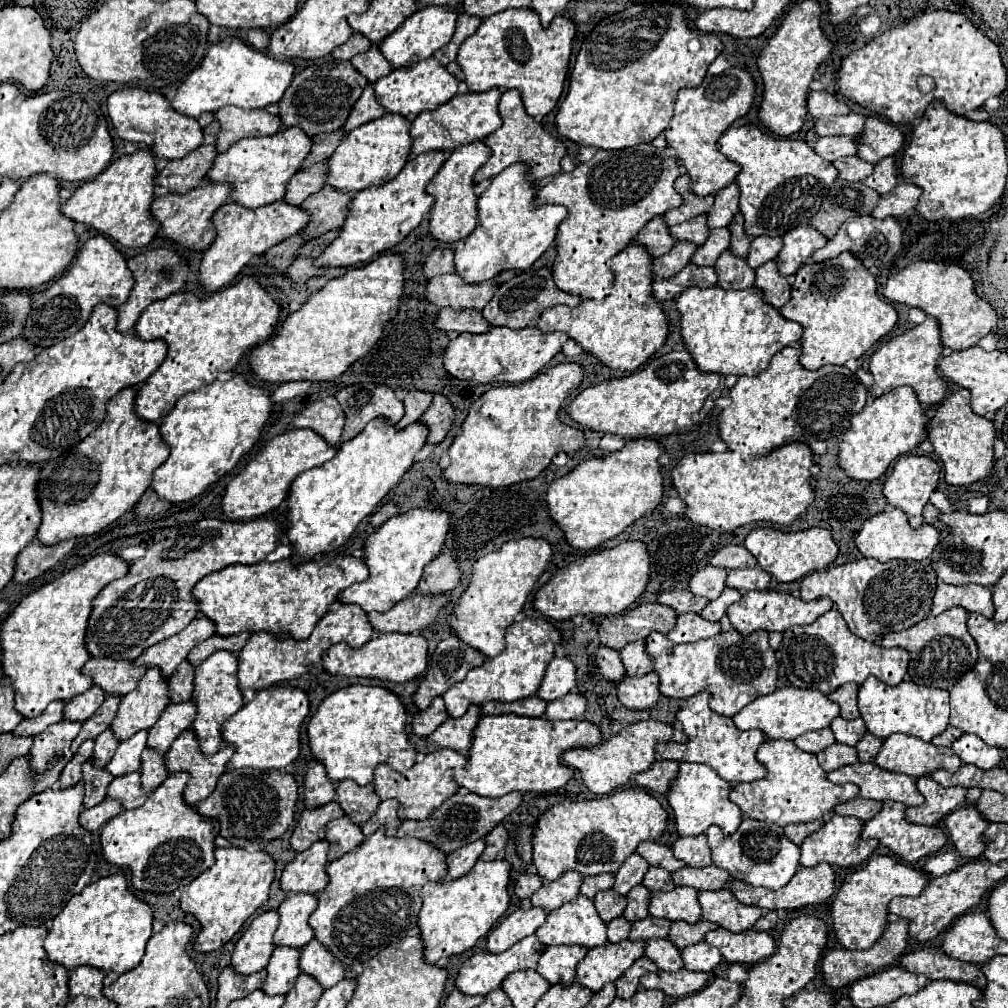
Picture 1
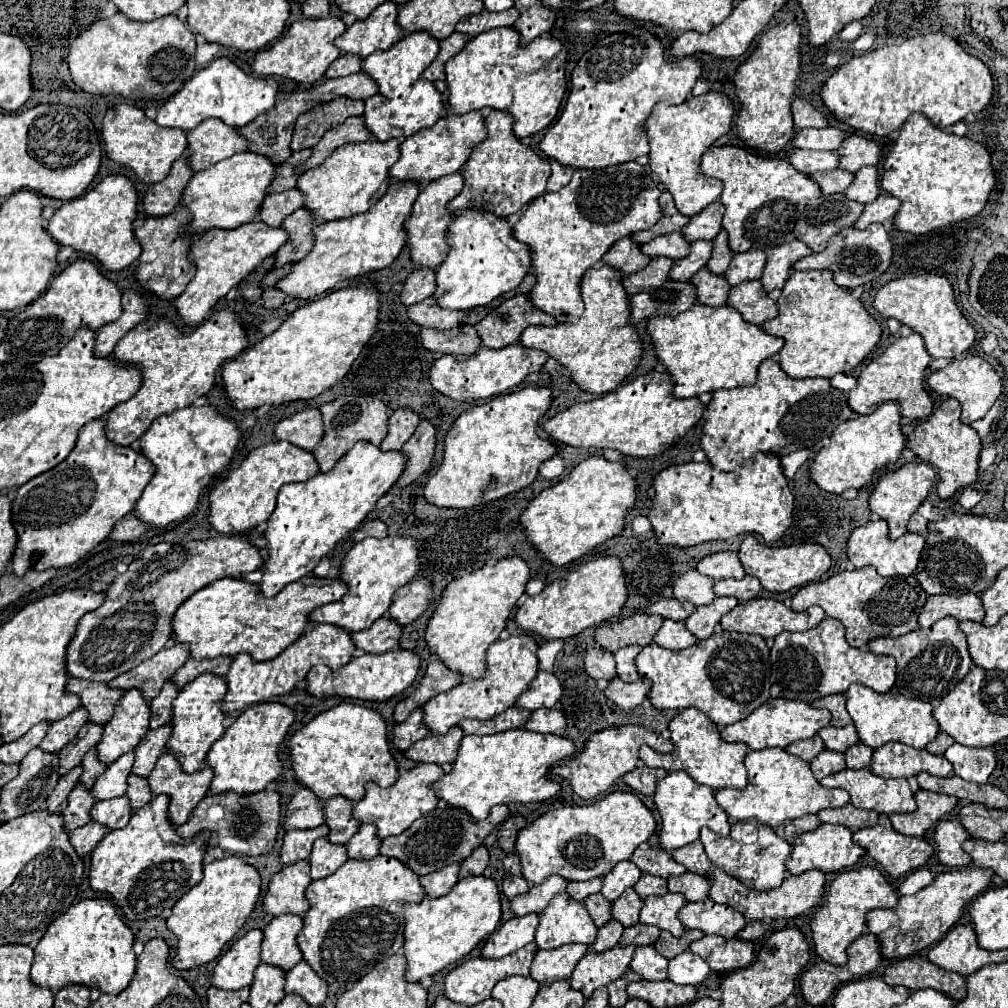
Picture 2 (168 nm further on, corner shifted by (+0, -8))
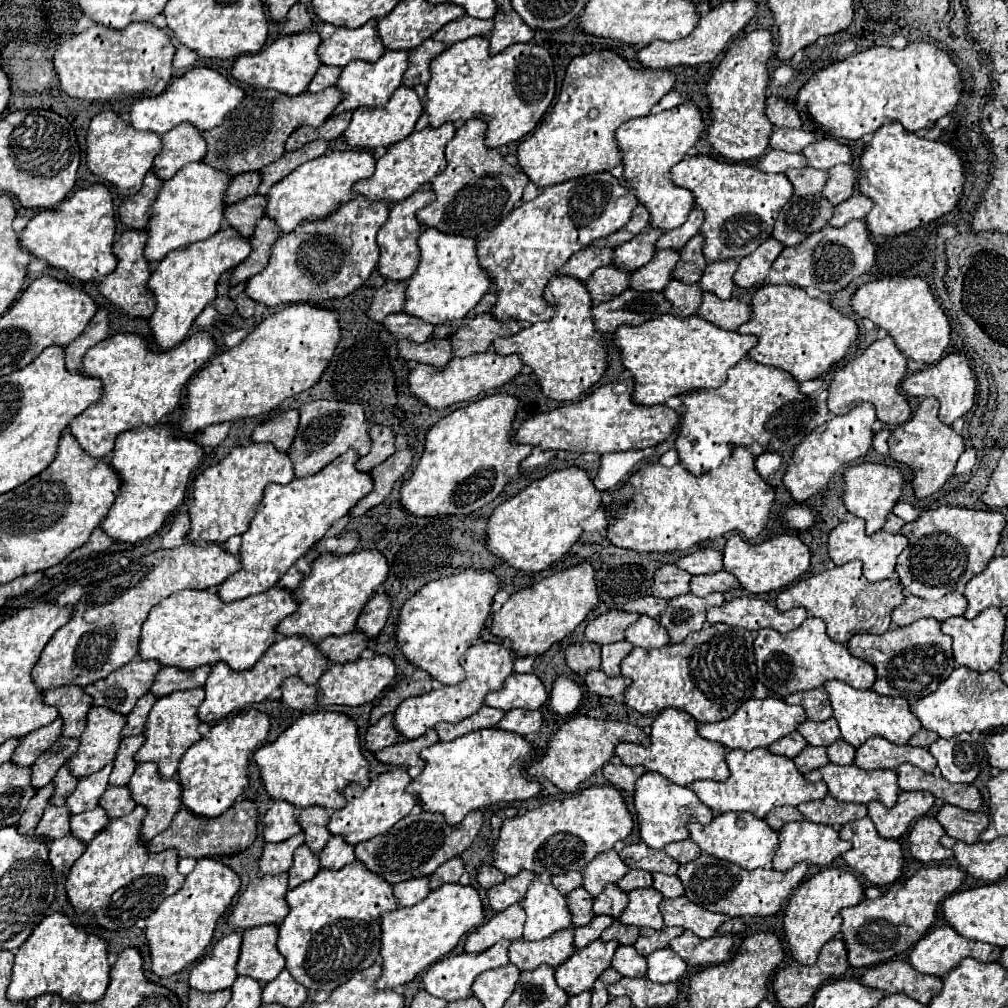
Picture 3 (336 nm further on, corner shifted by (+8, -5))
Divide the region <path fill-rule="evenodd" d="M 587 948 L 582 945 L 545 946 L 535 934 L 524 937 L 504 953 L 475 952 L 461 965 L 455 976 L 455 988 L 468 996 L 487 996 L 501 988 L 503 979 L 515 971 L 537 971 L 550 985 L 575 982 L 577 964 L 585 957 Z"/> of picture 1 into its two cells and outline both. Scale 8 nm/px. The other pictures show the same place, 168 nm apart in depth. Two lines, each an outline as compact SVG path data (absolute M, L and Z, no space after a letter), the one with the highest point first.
M535 934L524 937L504 953L475 952L461 965L455 976L455 988L468 996L487 996L494 989L501 988L503 979L515 971L535 970L546 946Z
M582 945L546 946L534 971L550 985L570 985L575 982L577 964L587 952L587 948Z

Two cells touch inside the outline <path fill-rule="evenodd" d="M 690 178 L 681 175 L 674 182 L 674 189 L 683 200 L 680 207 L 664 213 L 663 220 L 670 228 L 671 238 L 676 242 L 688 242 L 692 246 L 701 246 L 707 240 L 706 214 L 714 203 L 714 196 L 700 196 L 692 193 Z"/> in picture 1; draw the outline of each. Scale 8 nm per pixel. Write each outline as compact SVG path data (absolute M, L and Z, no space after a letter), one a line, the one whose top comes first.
M686 174L681 175L674 182L674 189L679 193L683 203L680 204L680 207L671 209L662 215L668 228L686 222L691 218L697 217L697 215L707 214L707 211L711 209L714 203L714 196L695 195L695 193L692 193L689 185L690 178Z
M706 214L697 215L686 222L671 226L670 234L676 242L688 242L692 246L701 246L707 240L709 227L707 227Z

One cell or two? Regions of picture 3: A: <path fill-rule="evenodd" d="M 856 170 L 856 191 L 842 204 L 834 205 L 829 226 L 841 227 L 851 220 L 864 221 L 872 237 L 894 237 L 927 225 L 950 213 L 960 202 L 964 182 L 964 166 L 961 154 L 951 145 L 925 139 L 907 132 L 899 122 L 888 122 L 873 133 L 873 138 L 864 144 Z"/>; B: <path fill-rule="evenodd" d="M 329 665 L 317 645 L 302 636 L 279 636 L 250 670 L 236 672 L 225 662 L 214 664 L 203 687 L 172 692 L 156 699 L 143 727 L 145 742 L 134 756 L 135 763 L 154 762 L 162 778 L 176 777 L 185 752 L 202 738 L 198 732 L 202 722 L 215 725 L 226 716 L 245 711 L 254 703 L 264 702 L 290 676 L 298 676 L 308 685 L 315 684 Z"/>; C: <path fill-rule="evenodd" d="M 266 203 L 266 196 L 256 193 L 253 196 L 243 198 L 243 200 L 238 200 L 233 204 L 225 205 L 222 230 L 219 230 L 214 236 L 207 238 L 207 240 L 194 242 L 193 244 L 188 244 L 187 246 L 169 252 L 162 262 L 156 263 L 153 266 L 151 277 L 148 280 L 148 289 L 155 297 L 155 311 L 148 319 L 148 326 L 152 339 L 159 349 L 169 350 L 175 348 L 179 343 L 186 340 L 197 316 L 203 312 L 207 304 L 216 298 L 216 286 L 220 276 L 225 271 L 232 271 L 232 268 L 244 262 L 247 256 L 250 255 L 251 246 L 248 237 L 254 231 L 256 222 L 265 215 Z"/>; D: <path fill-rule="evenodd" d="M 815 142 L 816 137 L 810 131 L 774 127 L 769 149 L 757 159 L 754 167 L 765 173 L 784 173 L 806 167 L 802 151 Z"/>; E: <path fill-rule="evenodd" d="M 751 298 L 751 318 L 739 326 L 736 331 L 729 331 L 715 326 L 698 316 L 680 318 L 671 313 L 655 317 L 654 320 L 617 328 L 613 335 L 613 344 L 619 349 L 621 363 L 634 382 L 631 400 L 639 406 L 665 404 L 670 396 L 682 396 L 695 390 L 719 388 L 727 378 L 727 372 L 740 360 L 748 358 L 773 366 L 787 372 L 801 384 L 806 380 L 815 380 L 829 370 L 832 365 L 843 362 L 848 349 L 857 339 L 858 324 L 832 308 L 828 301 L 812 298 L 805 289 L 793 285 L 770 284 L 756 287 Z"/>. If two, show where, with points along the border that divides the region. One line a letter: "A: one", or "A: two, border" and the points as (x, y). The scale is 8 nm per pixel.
A: two, border (856, 191), (865, 195), (872, 202), (872, 206), (864, 220)
B: two, border (202, 687), (204, 696), (196, 708), (196, 715), (201, 722)
C: two, border (223, 226), (230, 226), (240, 235), (247, 238)
D: two, border (769, 148), (785, 151), (801, 153)
E: two, border (735, 331), (755, 336), (755, 344), (747, 353), (748, 356)

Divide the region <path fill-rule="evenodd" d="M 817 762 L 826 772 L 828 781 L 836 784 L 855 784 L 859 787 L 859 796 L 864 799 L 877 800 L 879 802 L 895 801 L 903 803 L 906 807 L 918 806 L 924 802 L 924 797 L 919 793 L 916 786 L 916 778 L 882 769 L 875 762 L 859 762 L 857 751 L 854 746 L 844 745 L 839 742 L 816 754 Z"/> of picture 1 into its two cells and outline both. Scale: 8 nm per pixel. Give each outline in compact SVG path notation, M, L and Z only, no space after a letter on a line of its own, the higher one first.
M839 742L833 743L830 747L816 754L819 766L825 772L835 771L844 765L851 765L859 762L857 751L854 746L844 745Z
M858 762L844 765L839 767L839 769L835 769L835 771L826 772L826 777L831 783L855 784L855 786L859 787L859 796L864 797L864 799L872 799L879 802L890 800L903 803L906 807L918 806L924 802L923 795L917 789L916 778L882 769L875 762Z

